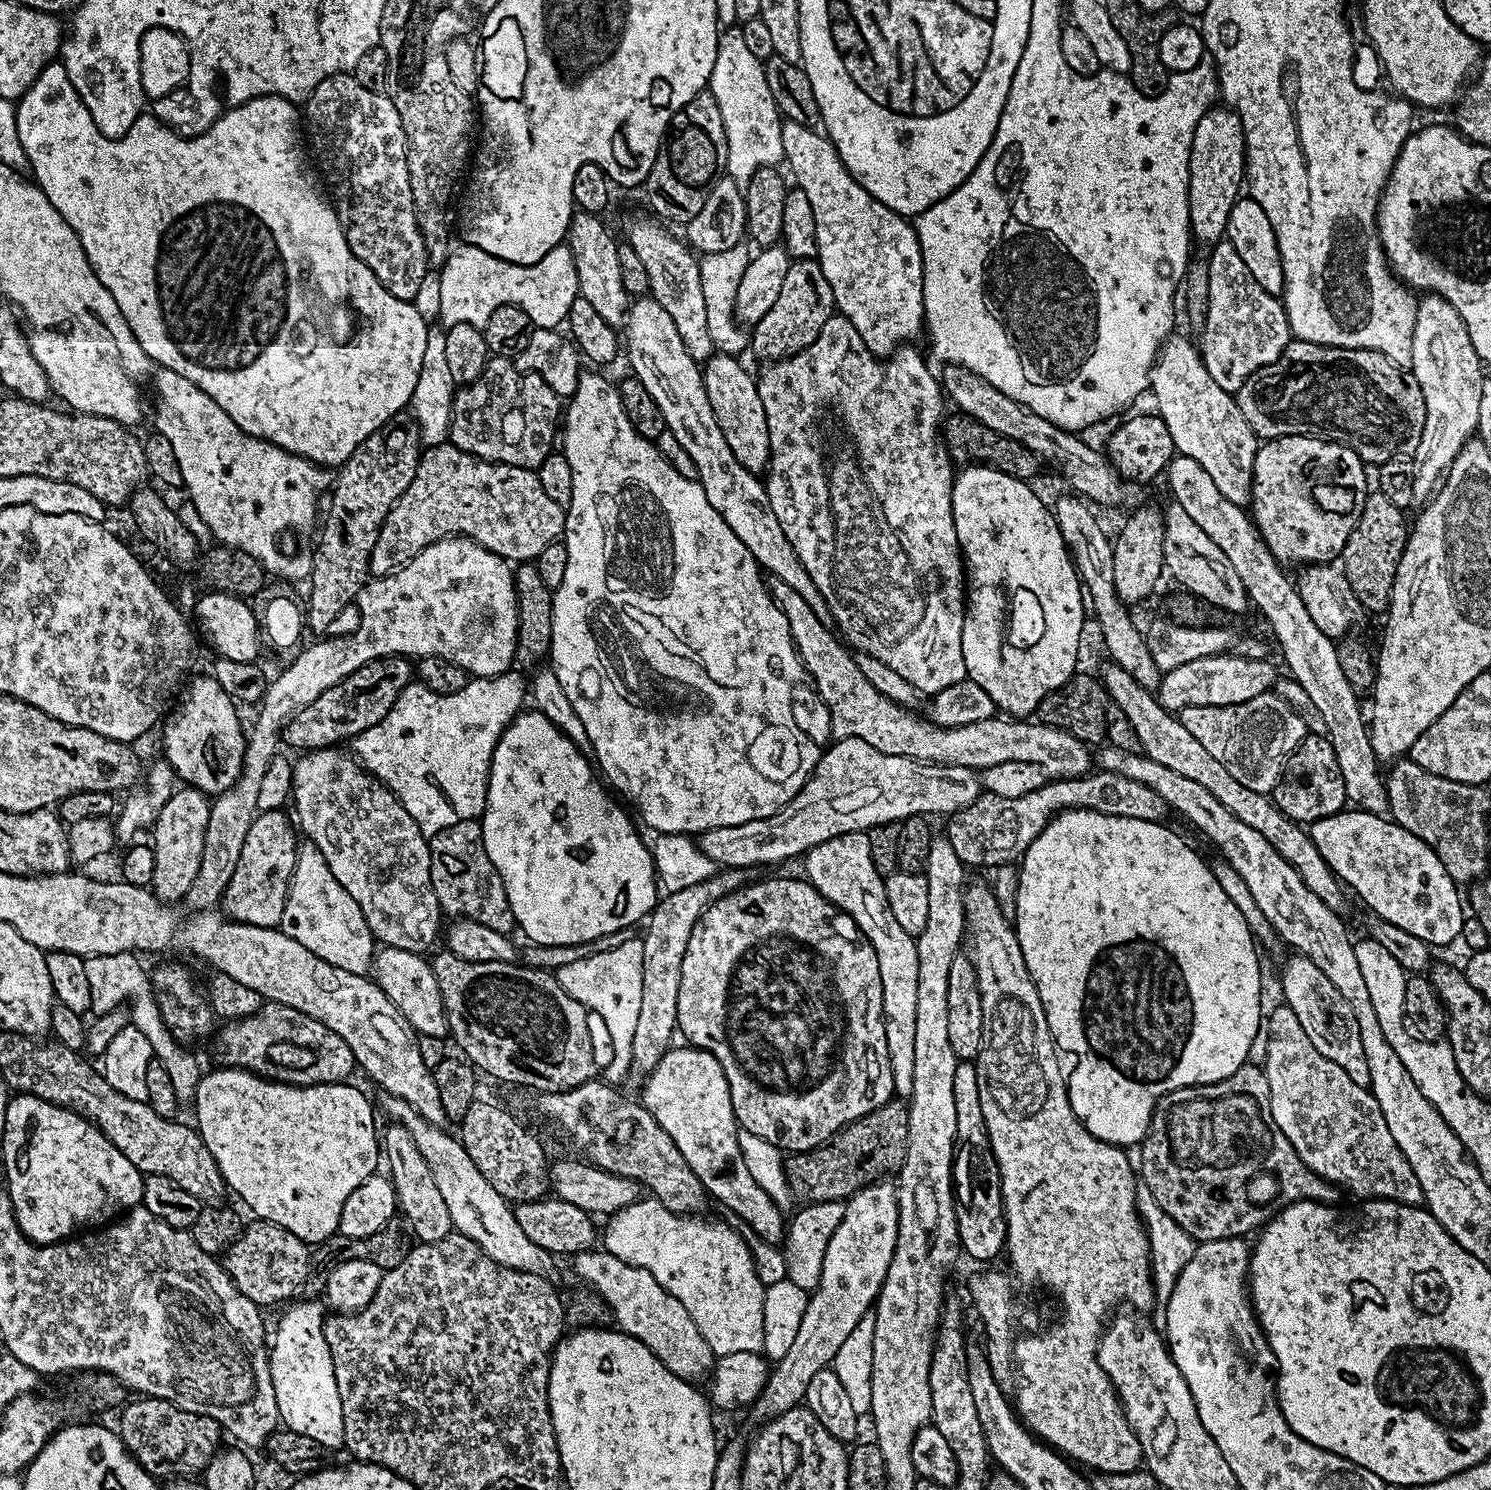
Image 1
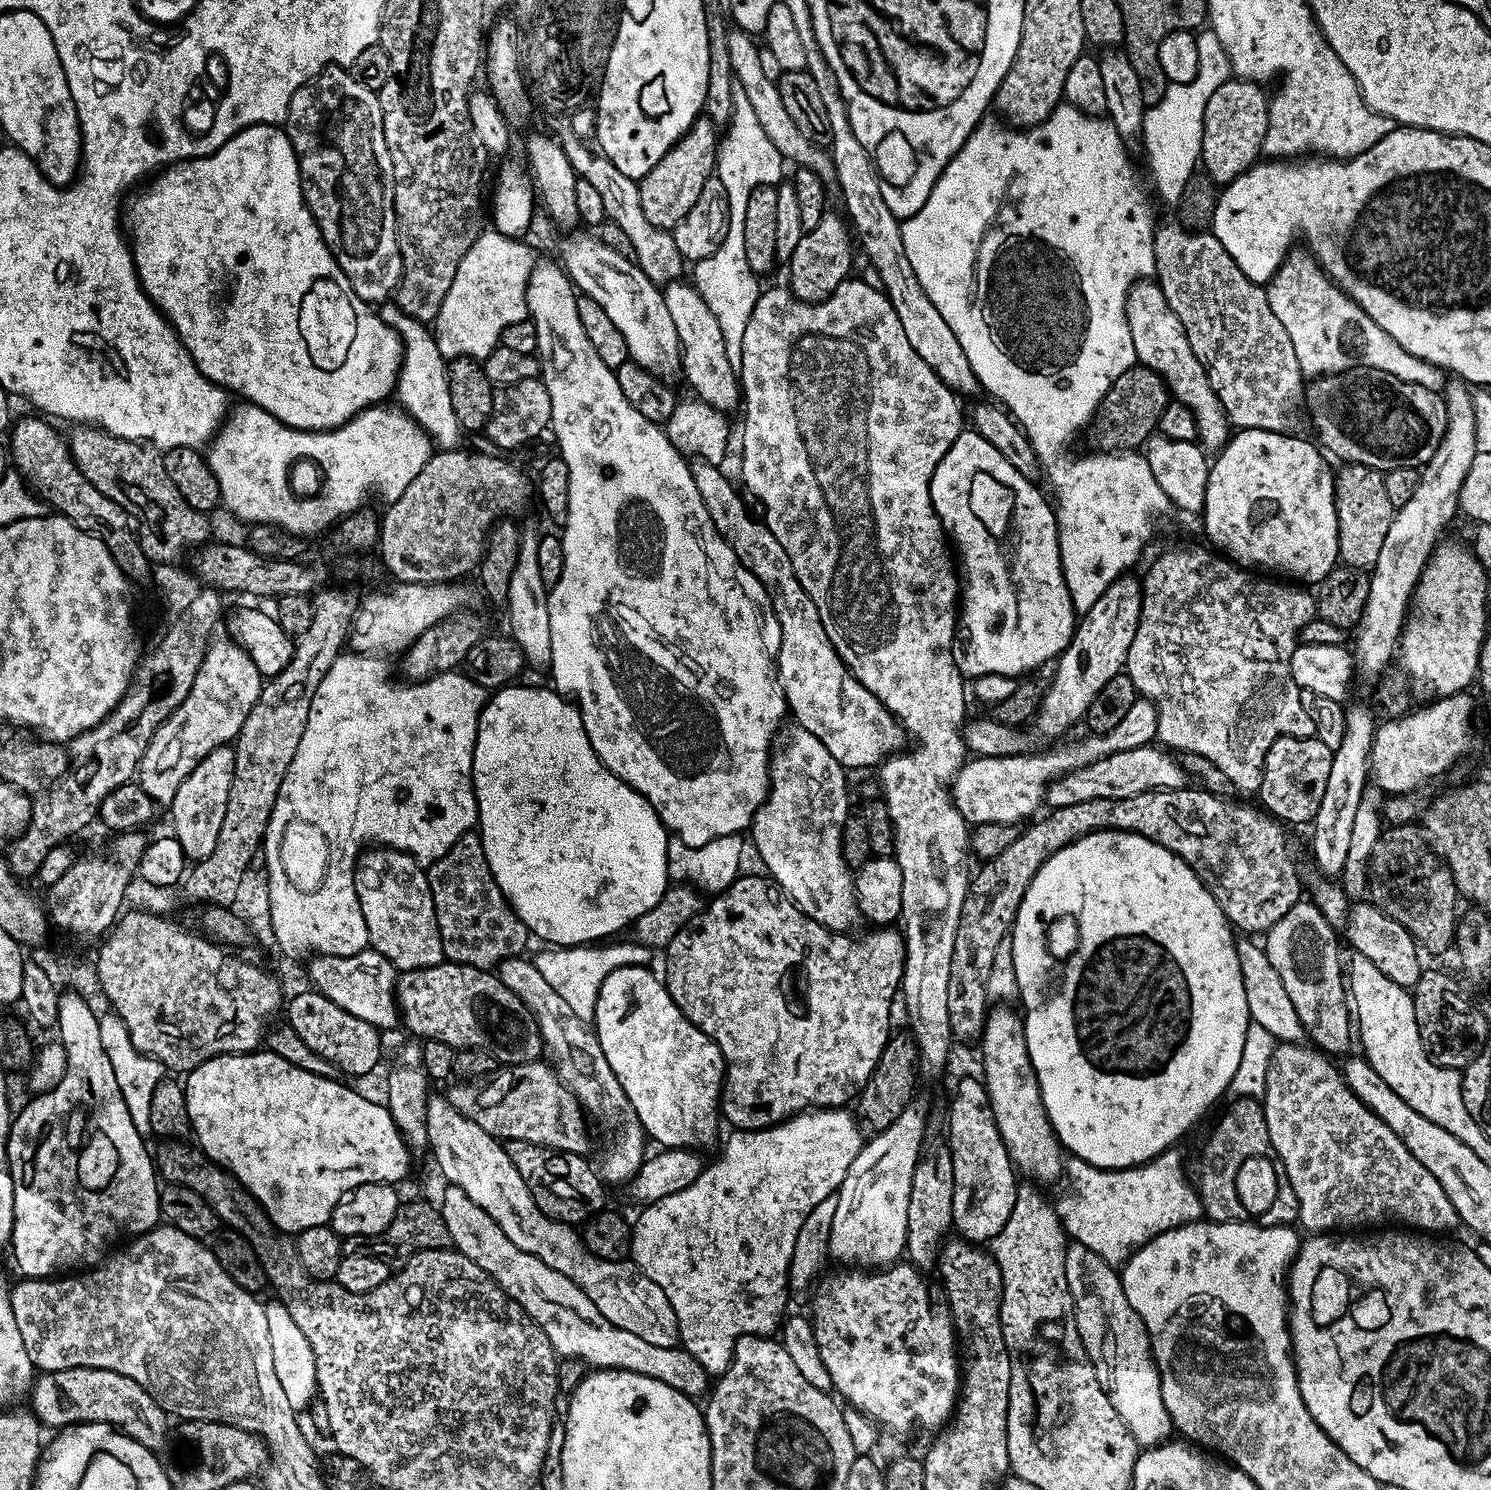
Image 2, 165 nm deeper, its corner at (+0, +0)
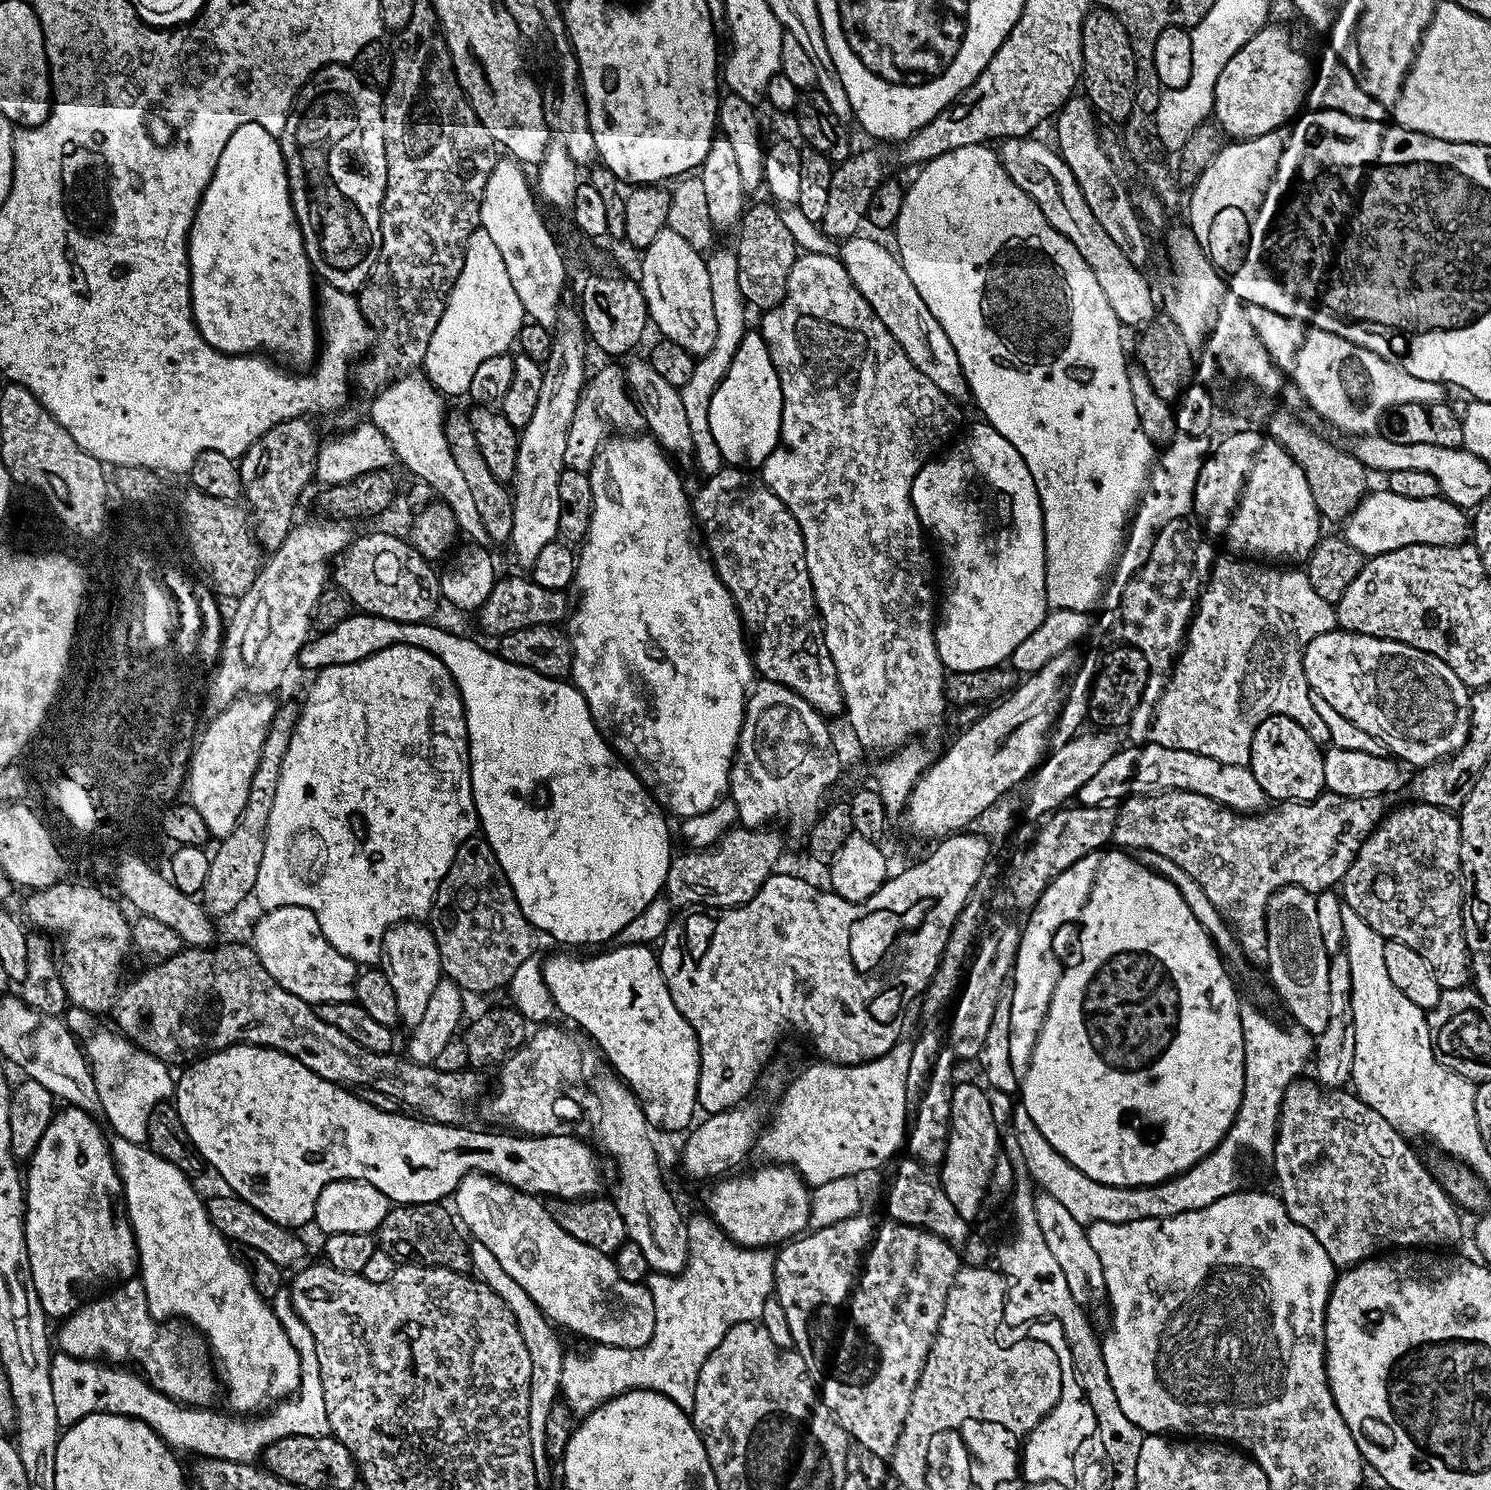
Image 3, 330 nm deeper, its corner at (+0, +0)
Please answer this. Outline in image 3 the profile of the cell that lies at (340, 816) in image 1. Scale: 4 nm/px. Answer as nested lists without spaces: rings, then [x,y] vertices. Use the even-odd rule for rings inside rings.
[[[405,920],[388,928],[384,935],[382,971],[394,990],[399,1023],[405,1024],[408,1030],[416,1028],[426,1015],[426,1006],[430,1003],[430,994],[434,994],[434,986],[438,986],[442,979],[438,942],[431,927],[424,922]]]

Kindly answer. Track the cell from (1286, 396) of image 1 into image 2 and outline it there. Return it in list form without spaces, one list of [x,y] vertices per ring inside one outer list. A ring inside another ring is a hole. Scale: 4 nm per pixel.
[[[1349,368],[1347,372],[1309,379],[1302,404],[1306,410],[1308,407],[1312,428],[1316,431],[1315,439],[1325,453],[1333,452],[1344,464],[1370,466],[1382,473],[1402,466],[1419,469],[1428,464],[1446,432],[1446,402],[1437,389],[1407,384],[1402,378],[1394,378],[1394,374],[1373,368]]]

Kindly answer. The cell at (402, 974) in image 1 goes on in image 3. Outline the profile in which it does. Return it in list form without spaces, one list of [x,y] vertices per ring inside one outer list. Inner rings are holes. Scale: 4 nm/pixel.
[[[302,906],[269,908],[252,932],[251,947],[256,949],[266,974],[290,994],[302,998],[310,1005],[346,1002],[356,995],[358,965],[346,958],[322,934],[318,918]]]

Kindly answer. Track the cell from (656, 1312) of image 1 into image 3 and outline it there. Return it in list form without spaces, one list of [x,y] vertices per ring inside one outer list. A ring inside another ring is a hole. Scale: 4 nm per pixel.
[[[472,1172],[456,1187],[455,1215],[459,1223],[475,1240],[482,1242],[494,1258],[498,1258],[502,1270],[530,1294],[530,1298],[544,1311],[544,1315],[557,1325],[562,1324],[574,1332],[585,1336],[600,1346],[609,1348],[641,1348],[650,1342],[654,1334],[654,1298],[644,1284],[626,1282],[622,1274],[618,1274],[612,1256],[603,1256],[598,1250],[586,1246],[586,1242],[578,1242],[578,1238],[570,1238],[558,1222],[548,1213],[547,1207],[537,1197],[518,1192],[509,1184],[503,1184],[494,1176],[485,1176],[483,1172]]]

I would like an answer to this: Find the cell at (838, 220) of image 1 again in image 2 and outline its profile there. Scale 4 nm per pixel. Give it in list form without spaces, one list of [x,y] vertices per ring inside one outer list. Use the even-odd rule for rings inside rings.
[[[732,30],[728,33],[730,66],[735,83],[740,84],[746,92],[747,100],[754,109],[755,117],[766,132],[766,137],[777,147],[778,154],[784,157],[785,161],[801,168],[809,168],[818,176],[825,186],[831,185],[836,179],[836,171],[832,169],[832,157],[823,147],[810,144],[806,138],[802,138],[802,130],[794,126],[786,106],[782,106],[782,94],[778,94],[776,82],[766,79],[761,69],[758,54],[761,45],[756,44],[749,33],[739,30]]]

